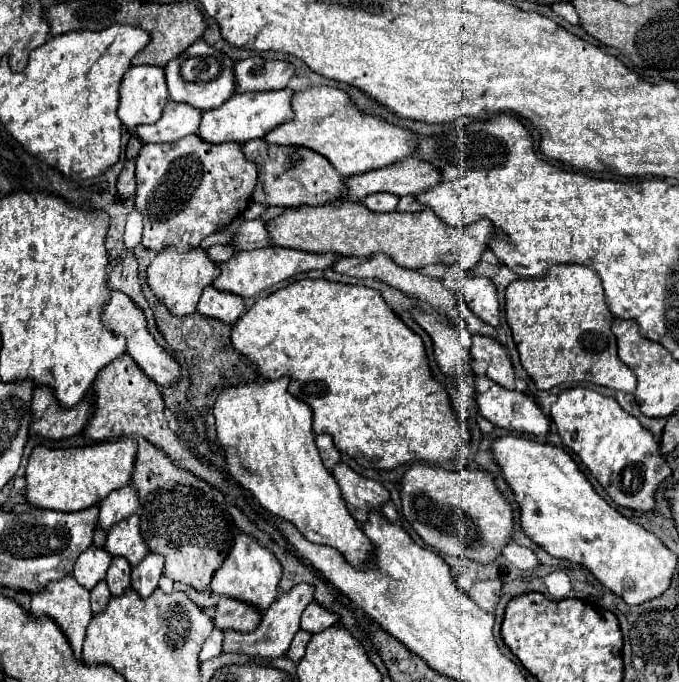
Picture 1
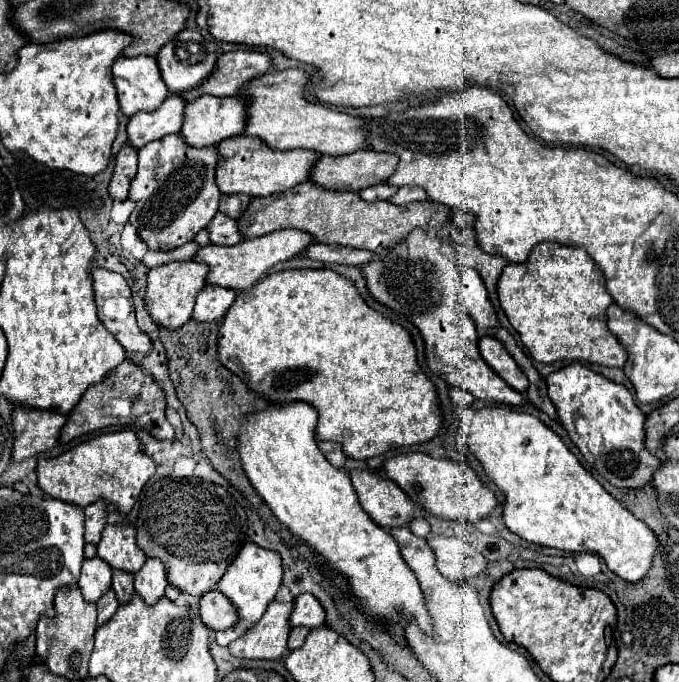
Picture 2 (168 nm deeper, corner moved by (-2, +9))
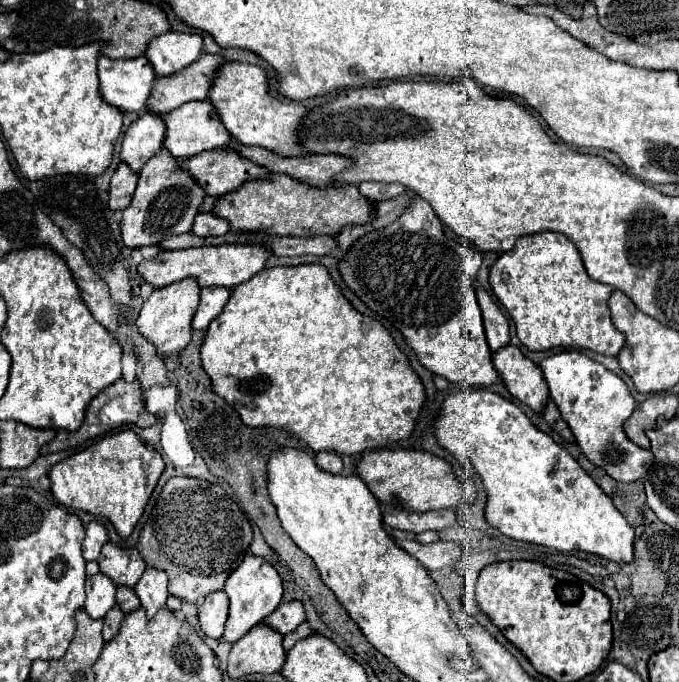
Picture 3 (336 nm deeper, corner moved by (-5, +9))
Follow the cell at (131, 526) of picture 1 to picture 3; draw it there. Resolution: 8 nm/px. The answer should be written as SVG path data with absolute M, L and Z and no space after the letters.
M111 542L103 546L97 564L101 568L101 574L109 576L117 586L127 586L127 588L133 588L147 568L139 550L119 548Z

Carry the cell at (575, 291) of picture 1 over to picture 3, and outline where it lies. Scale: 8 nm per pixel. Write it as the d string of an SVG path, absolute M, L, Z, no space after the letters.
M539 232L517 238L513 250L503 252L491 266L489 284L513 318L519 340L529 350L565 346L617 356L625 342L625 336L613 328L607 308L613 288L589 278L577 248L559 232Z

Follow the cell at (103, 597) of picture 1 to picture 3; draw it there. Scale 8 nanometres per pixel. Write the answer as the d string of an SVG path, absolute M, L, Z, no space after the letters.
M115 606L113 610L107 612L107 616L103 620L105 622L105 626L103 626L103 638L105 638L105 642L109 642L109 640L113 640L117 636L123 618L125 618L125 614L119 610L119 606Z

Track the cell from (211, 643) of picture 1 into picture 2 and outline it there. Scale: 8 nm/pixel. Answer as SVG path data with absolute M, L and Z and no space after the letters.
M246 542L218 582L218 590L235 605L238 614L240 614L240 622L234 628L214 632L216 644L228 646L232 640L242 636L250 624L260 620L260 616L266 612L266 606L274 600L280 584L282 584L282 558L280 558L280 554L274 550L260 548L254 542Z

